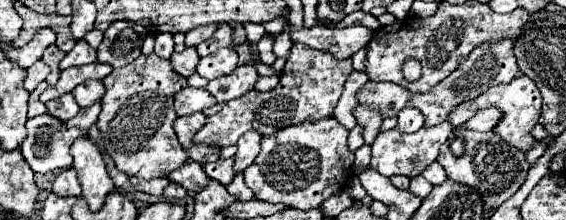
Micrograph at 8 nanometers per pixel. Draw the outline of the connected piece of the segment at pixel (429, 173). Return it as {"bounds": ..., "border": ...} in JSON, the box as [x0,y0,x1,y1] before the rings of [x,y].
{"bounds":[422,162,446,186],"border":[[[432,162],[432,164],[422,172],[422,176],[424,176],[430,184],[434,184],[434,186],[446,180],[446,172],[444,172],[444,168],[442,168],[438,162]]]}

